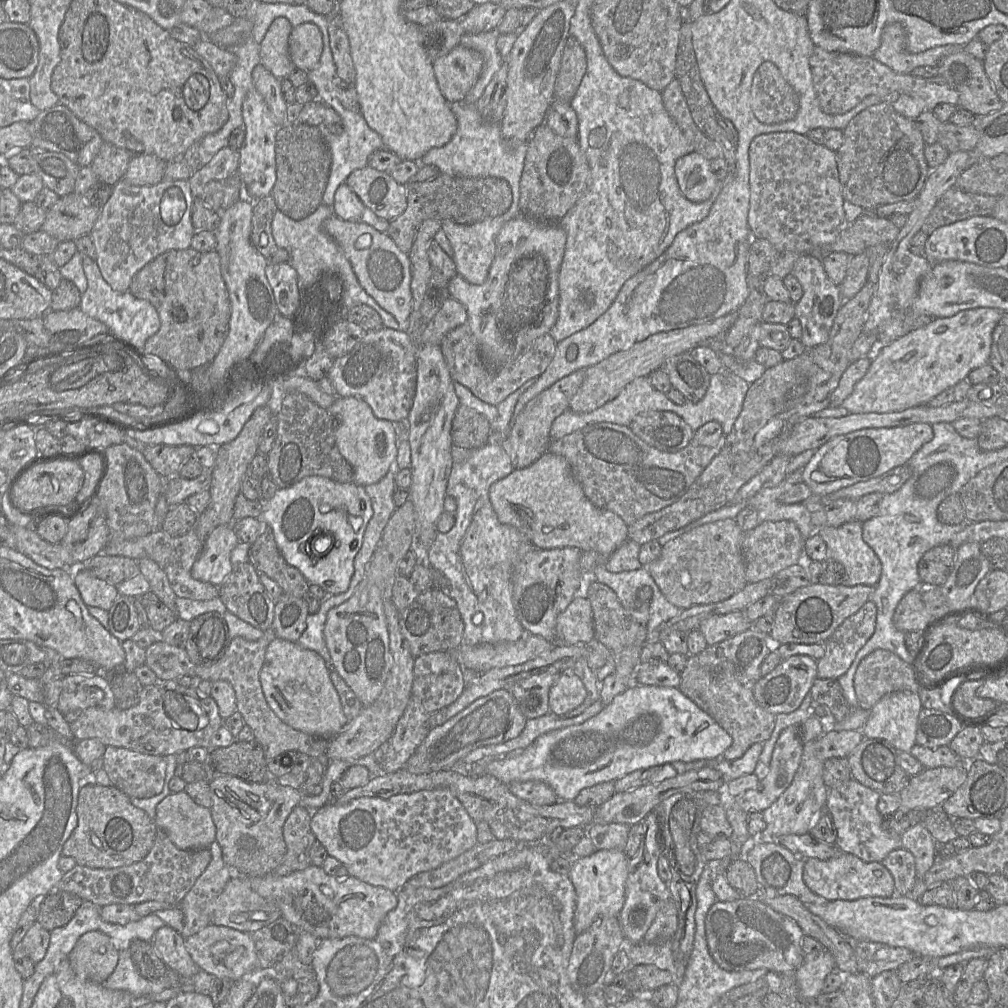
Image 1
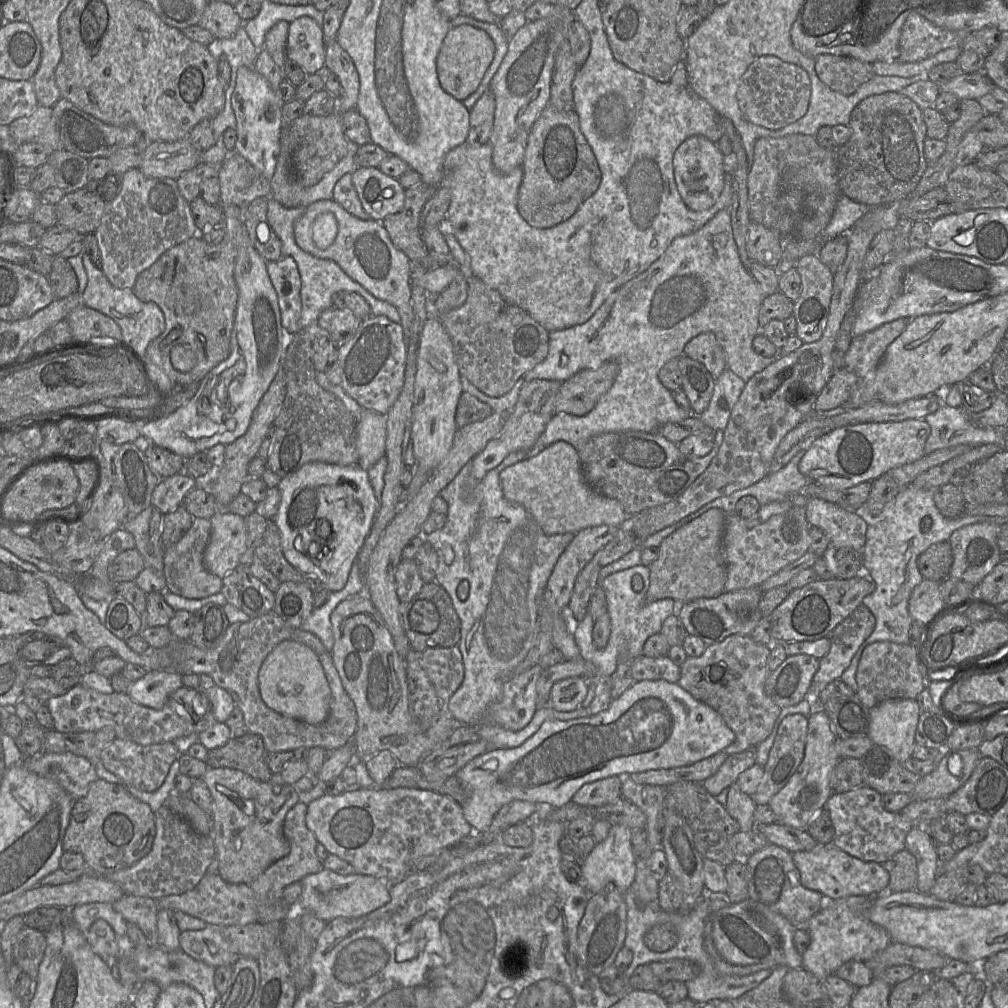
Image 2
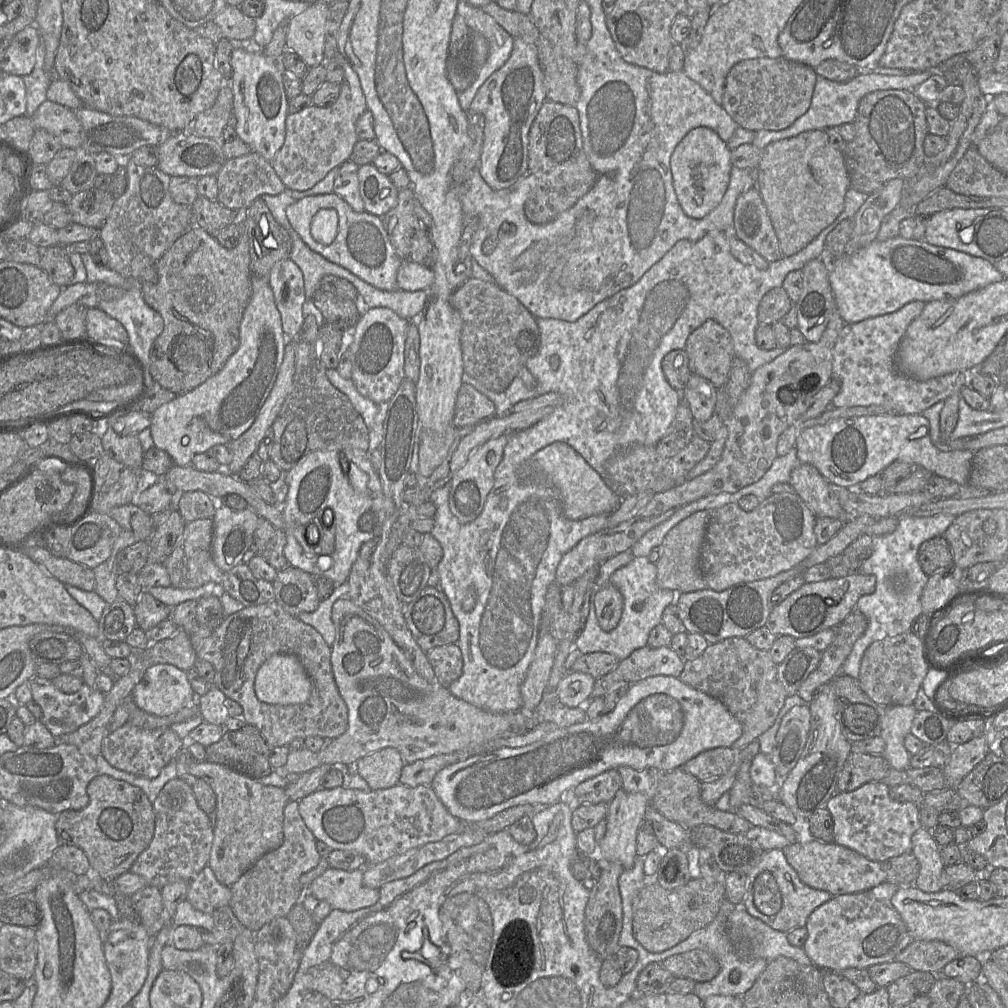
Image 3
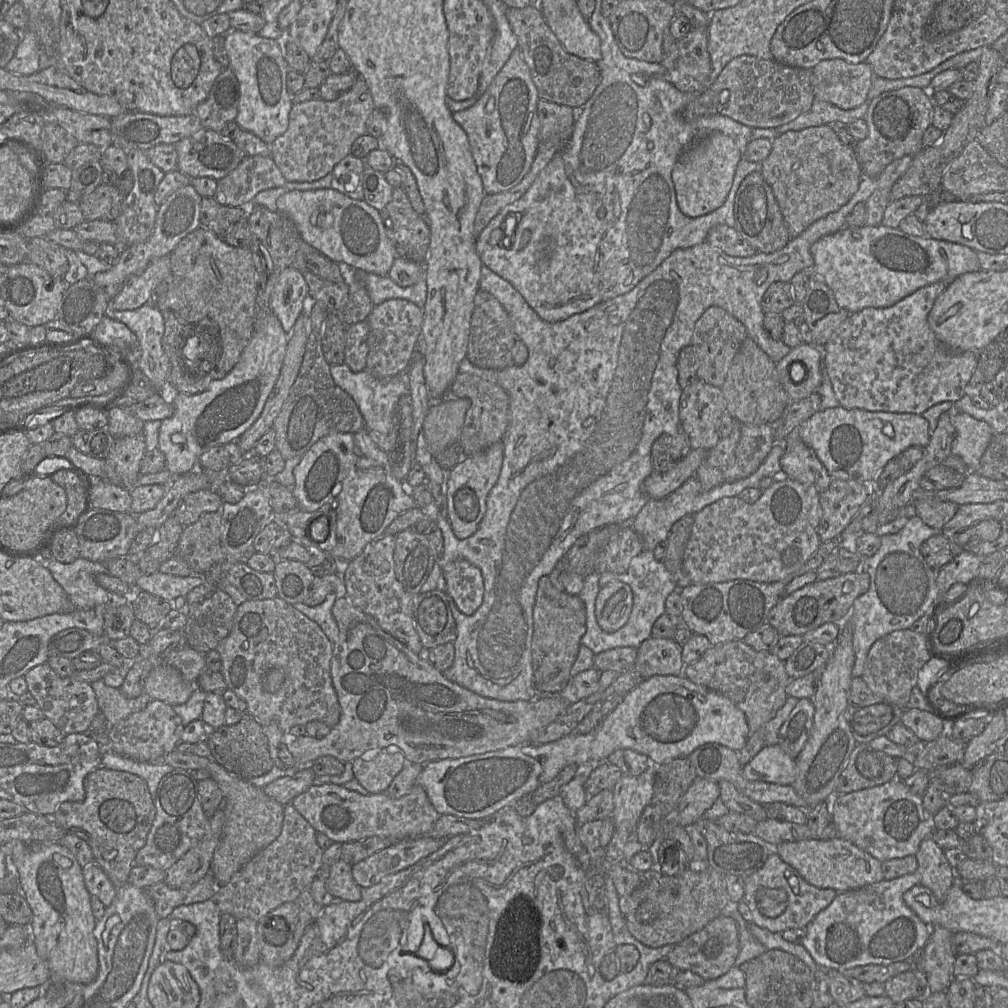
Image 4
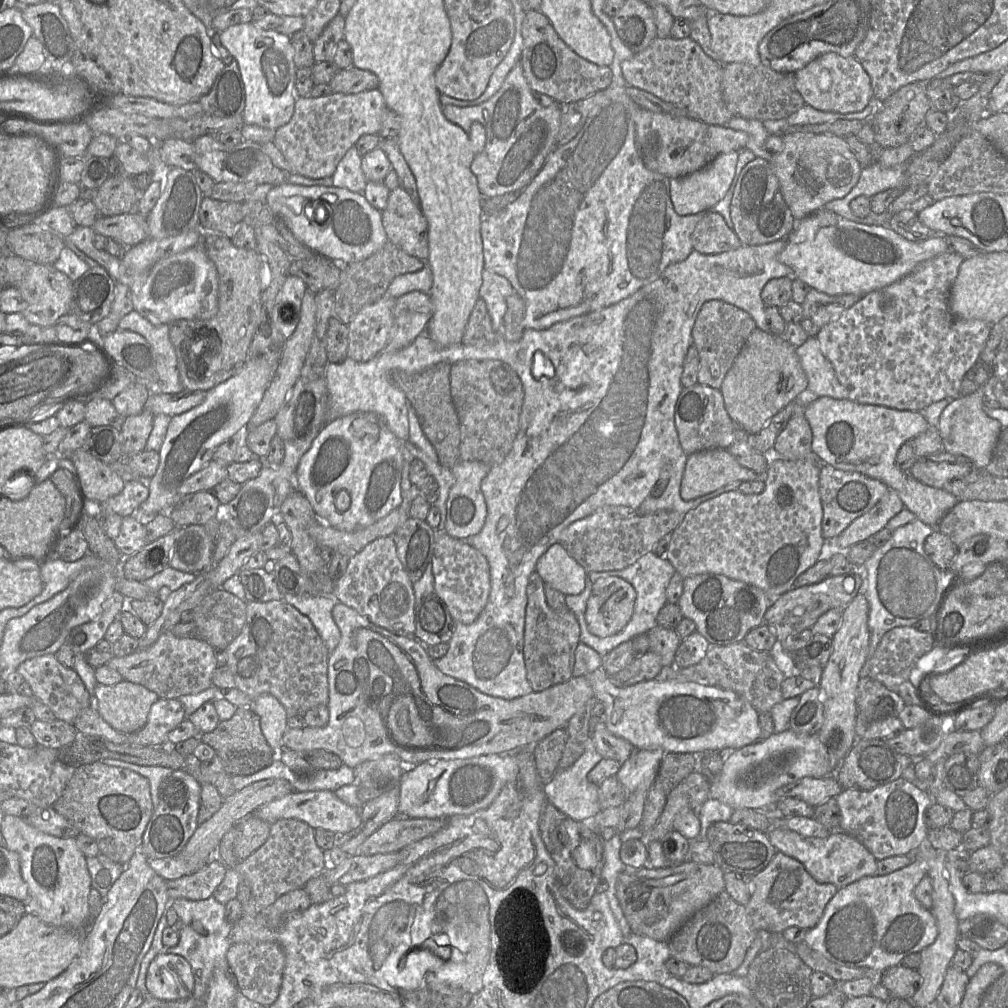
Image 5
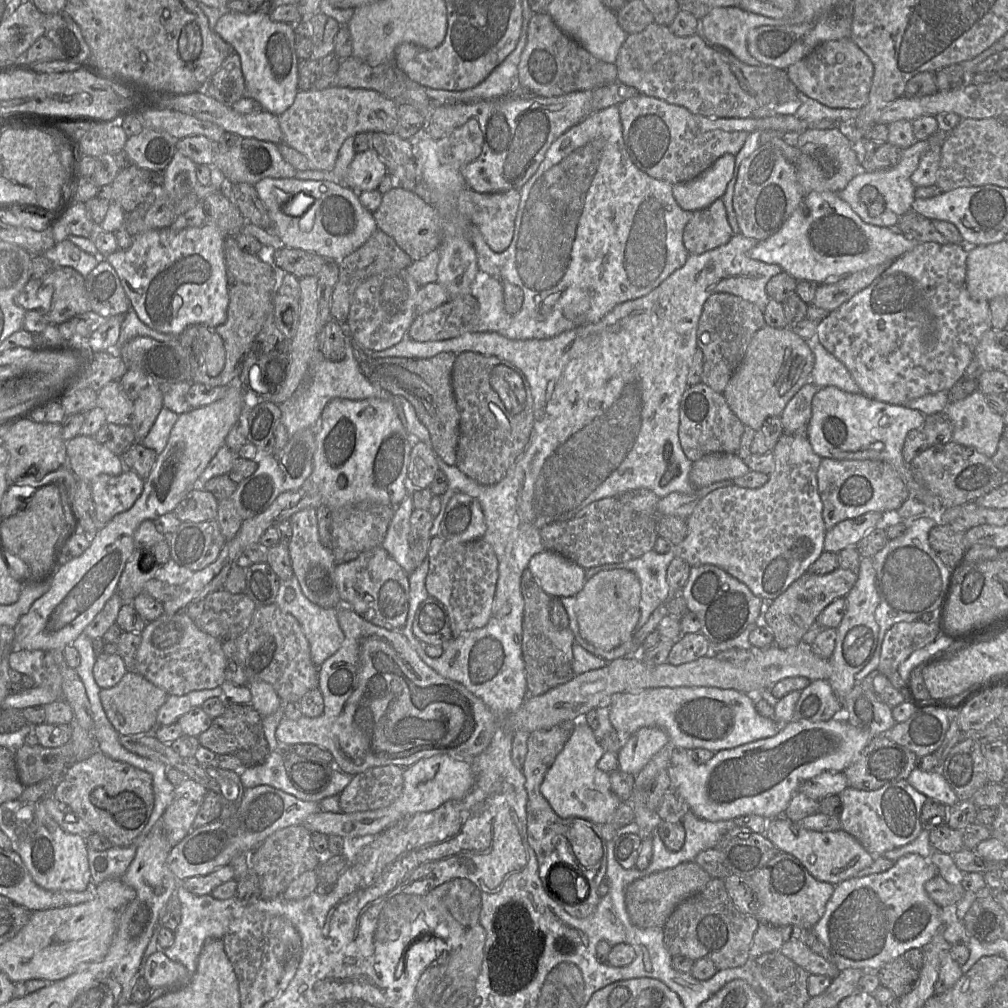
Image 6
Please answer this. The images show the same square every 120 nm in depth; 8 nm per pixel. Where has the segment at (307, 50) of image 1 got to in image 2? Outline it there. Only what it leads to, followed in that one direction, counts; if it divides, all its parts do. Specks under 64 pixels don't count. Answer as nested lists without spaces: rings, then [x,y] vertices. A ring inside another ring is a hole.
[[[302,16],[289,22],[286,58],[299,64],[308,75],[326,70],[323,29],[313,18]]]

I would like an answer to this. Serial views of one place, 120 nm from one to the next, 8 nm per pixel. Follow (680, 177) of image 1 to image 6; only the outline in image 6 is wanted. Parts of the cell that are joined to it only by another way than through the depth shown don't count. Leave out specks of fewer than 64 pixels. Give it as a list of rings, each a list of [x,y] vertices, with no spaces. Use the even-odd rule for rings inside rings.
[[[724,154],[697,178],[672,186],[673,197],[680,208],[697,211],[721,199],[733,175],[735,155]]]

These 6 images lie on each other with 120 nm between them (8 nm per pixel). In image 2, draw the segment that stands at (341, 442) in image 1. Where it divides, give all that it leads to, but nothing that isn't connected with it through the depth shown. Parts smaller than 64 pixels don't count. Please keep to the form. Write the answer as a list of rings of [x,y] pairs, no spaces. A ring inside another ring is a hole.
[[[369,409],[361,410],[356,425],[358,465],[369,470],[385,456],[387,417]]]

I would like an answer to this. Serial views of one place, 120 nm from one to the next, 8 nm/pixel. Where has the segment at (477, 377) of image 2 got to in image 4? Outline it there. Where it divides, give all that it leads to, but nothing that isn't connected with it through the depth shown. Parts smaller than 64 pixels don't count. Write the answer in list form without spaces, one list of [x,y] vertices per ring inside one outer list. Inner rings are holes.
[[[478,290],[470,322],[468,360],[479,368],[501,370],[514,365],[512,348],[517,340],[511,319],[502,304],[490,293]]]

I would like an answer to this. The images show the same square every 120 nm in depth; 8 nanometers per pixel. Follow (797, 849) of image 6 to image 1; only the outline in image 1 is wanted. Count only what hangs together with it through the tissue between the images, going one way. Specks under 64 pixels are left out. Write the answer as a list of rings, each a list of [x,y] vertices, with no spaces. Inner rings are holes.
[[[842,852],[827,860],[805,859],[803,881],[814,894],[829,901],[864,897],[889,898],[895,894],[893,877],[880,862],[864,862],[852,854]]]

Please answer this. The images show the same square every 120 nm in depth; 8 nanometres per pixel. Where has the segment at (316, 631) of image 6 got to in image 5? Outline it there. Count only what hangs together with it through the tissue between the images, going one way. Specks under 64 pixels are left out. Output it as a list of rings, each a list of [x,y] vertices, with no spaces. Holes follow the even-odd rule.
[[[284,595],[283,600],[310,619],[331,654],[341,640],[332,614],[337,601],[333,597],[298,595]]]

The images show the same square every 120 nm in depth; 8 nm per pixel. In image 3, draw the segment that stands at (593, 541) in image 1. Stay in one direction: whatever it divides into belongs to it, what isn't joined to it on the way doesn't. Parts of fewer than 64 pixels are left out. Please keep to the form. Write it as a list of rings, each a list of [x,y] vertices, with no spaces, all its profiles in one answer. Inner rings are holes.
[[[555,442],[536,452],[518,468],[518,477],[525,484],[550,488],[559,501],[563,515],[570,520],[582,520],[591,516],[609,515],[617,510],[622,499],[605,483],[583,457],[571,446]]]

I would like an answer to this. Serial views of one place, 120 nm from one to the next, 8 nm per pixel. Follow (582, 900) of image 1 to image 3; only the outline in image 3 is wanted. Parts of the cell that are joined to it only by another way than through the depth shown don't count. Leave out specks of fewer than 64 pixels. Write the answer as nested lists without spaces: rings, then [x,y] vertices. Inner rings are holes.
[[[622,788],[608,804],[606,816],[607,828],[603,839],[598,843],[597,855],[602,860],[620,863],[624,869],[630,869],[636,860],[637,832],[644,822],[650,799],[642,793],[628,793]]]

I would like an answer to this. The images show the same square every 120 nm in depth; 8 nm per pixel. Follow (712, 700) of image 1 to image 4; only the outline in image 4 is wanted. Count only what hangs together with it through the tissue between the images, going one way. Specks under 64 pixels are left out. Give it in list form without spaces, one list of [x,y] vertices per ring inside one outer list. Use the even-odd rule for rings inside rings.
[[[742,640],[711,644],[700,659],[685,665],[682,674],[695,684],[728,697],[745,714],[749,734],[759,730],[775,717],[777,711],[786,702],[786,687],[790,681],[785,670],[785,661],[780,660],[769,651],[756,651]]]

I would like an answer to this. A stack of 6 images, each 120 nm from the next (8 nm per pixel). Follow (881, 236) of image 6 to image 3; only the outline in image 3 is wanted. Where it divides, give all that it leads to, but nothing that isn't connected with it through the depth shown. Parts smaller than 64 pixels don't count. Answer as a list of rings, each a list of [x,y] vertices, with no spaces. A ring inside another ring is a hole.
[[[901,236],[885,241],[875,239],[855,253],[844,253],[829,262],[829,282],[835,305],[846,324],[895,312],[912,301],[927,303],[935,300],[957,299],[1004,278],[991,262],[983,258]]]

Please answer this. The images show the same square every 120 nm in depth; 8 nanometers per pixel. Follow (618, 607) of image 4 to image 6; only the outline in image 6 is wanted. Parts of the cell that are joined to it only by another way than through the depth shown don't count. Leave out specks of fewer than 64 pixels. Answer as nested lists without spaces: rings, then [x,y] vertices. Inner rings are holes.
[[[603,570],[592,576],[575,596],[575,611],[581,636],[590,644],[611,650],[632,640],[640,618],[641,586],[630,570]]]

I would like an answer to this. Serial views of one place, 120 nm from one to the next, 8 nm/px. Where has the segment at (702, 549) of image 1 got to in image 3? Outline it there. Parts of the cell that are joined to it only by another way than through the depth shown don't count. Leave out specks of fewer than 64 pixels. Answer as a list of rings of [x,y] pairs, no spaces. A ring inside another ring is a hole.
[[[708,511],[696,512],[674,526],[665,536],[661,544],[663,554],[654,563],[657,567],[656,583],[661,589],[668,589],[681,594],[708,588],[699,567],[700,551],[708,521]]]

